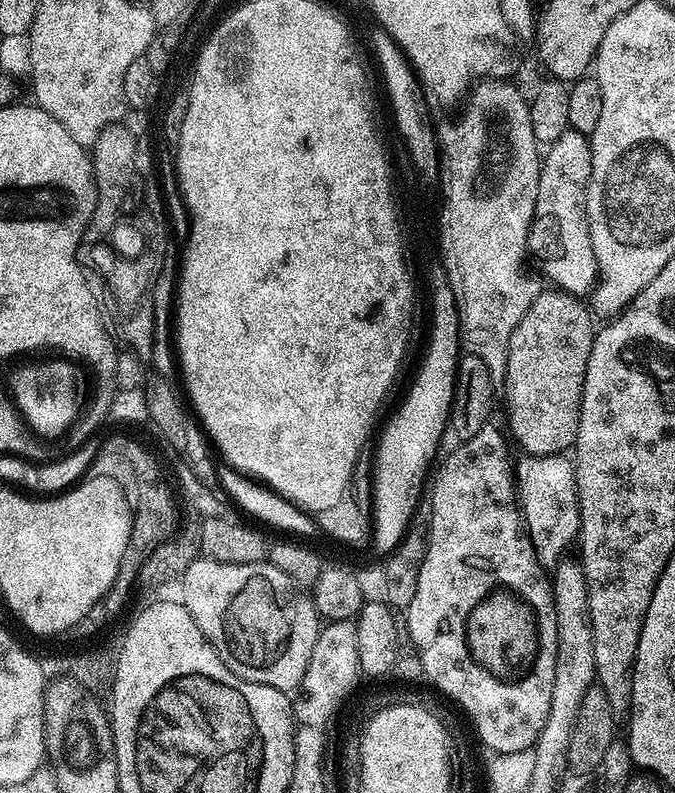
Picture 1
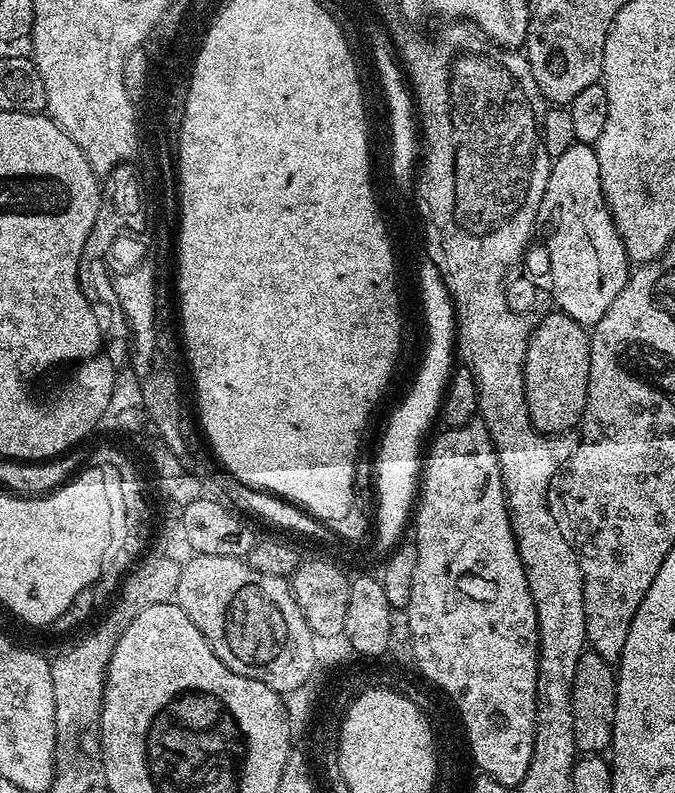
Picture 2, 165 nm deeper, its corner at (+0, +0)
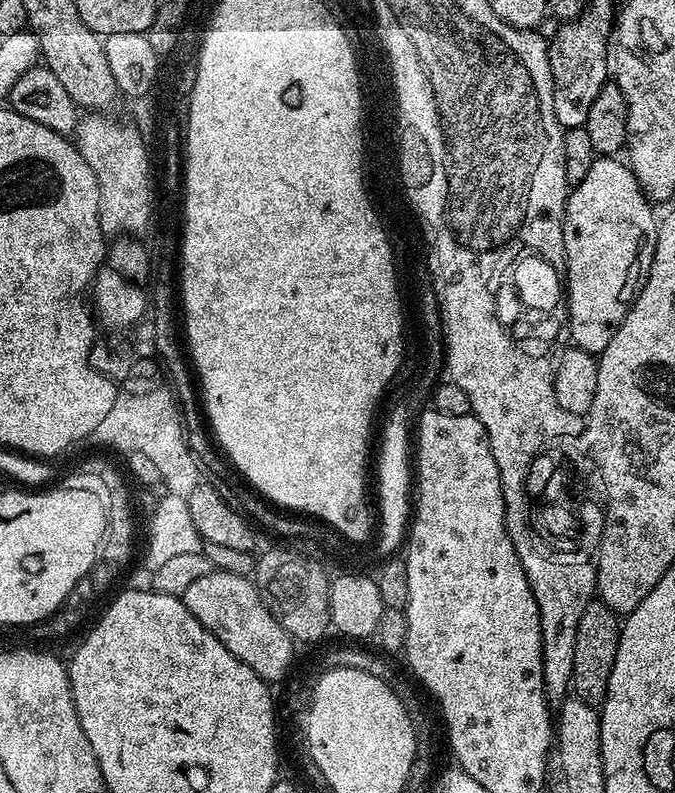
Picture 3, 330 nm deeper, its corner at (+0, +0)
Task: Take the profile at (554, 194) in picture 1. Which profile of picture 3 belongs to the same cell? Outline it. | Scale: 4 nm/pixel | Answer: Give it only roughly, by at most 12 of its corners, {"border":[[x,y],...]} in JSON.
{"border":[[623,159],[564,204],[567,331],[599,354],[641,283],[658,216]]}

